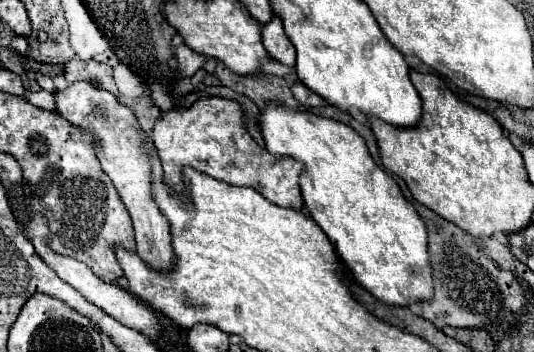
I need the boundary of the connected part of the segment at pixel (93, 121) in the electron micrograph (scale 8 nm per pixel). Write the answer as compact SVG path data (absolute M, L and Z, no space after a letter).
M76 81L68 85L64 91L56 91L54 101L56 101L56 111L68 123L92 135L96 157L102 165L102 171L112 179L122 203L126 205L132 217L134 231L136 231L136 251L142 253L142 259L148 259L148 263L154 269L170 269L170 263L174 261L172 247L170 247L170 227L166 219L162 219L158 207L154 207L154 199L150 195L148 151L152 149L152 143L150 137L140 135L142 129L132 109L118 103L110 91L98 89L88 81Z

